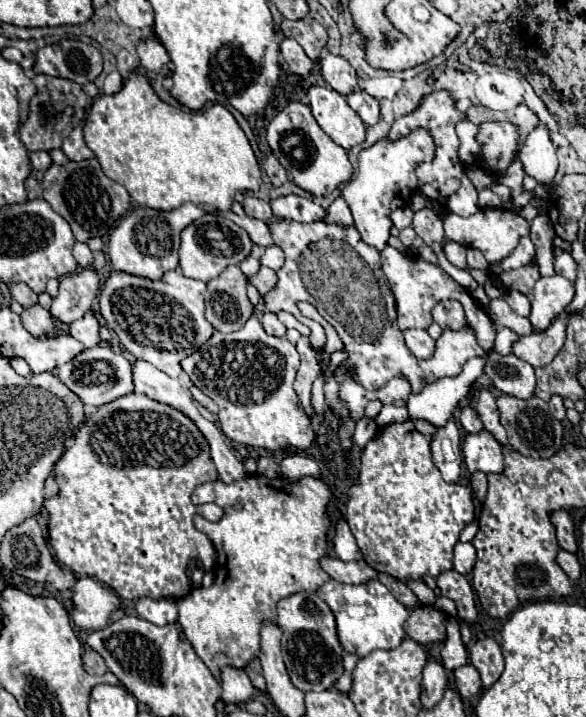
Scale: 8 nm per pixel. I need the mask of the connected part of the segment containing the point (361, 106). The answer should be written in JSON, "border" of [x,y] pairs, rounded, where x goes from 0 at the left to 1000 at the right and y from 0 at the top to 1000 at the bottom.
{"border":[[[608,124],[590,135],[594,146],[614,160],[614,166],[625,174],[638,174],[648,166],[648,152],[645,152],[645,141],[638,135],[631,135],[625,127]]]}

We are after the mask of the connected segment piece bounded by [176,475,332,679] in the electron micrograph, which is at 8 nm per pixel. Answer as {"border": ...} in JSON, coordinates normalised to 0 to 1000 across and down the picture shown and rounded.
{"border":[[[427,662],[410,674],[348,674],[328,688],[328,702],[369,702],[382,710],[382,721],[372,729],[352,727],[345,718],[331,718],[331,732],[338,741],[352,743],[372,771],[372,785],[365,794],[365,813],[355,821],[331,821],[324,830],[304,835],[304,872],[311,883],[328,897],[338,916],[355,927],[369,947],[375,947],[375,930],[420,930],[430,916],[444,908],[444,869],[451,863],[471,866],[471,841],[498,827],[522,824],[536,827],[563,805],[549,796],[546,780],[556,774],[556,741],[563,735],[563,721],[556,704],[567,688],[549,668],[515,665],[505,676],[488,668],[454,671],[447,662]]]}

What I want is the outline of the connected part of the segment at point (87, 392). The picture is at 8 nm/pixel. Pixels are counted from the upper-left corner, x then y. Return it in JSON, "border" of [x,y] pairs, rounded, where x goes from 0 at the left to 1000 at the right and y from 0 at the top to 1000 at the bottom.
{"border":[[[164,481],[157,487],[140,490],[123,503],[102,509],[99,517],[96,517],[96,523],[147,565],[160,565],[160,568],[171,568],[177,562],[188,562],[188,559],[195,559],[201,554],[212,554],[212,551],[218,551],[218,548],[229,545],[225,506],[208,495],[208,490],[181,484],[181,481]]]}

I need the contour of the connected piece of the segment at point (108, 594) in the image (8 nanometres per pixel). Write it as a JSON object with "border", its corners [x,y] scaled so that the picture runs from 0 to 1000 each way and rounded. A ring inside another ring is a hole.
{"border":[[[137,805],[130,810],[123,821],[123,841],[123,861],[137,877],[177,877],[184,872],[188,855],[205,847],[201,830],[157,805]]]}

